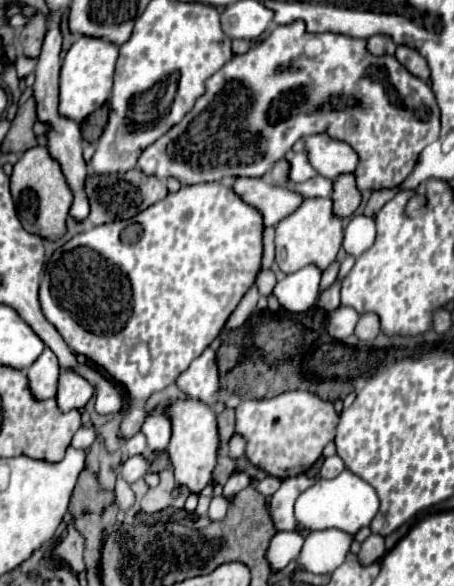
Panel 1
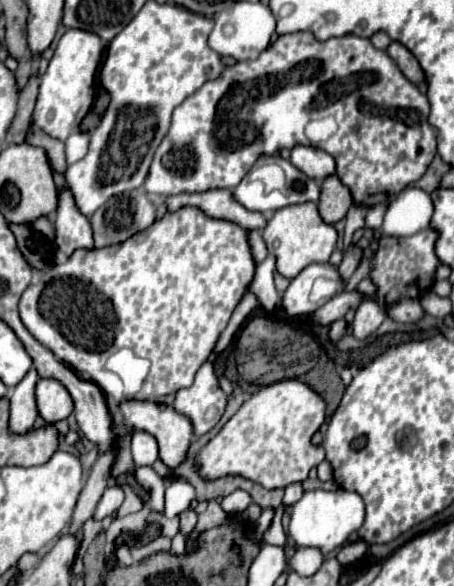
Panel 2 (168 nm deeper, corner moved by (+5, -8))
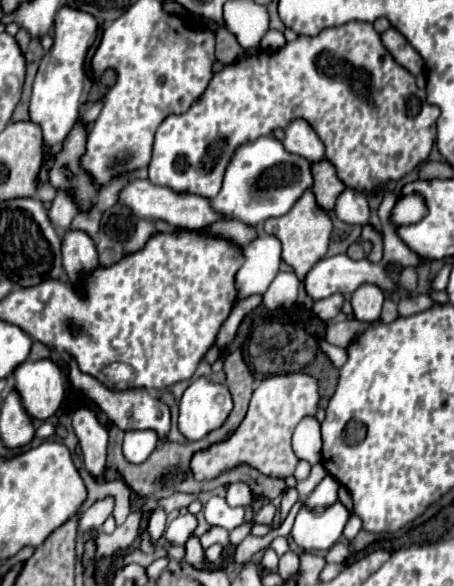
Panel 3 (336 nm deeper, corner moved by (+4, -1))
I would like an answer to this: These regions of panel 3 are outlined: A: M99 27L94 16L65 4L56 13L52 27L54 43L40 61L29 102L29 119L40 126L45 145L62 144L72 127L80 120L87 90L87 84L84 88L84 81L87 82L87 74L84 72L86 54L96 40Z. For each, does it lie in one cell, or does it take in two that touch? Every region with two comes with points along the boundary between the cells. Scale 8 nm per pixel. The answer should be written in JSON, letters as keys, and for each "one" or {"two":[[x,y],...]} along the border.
{"A":"one"}

